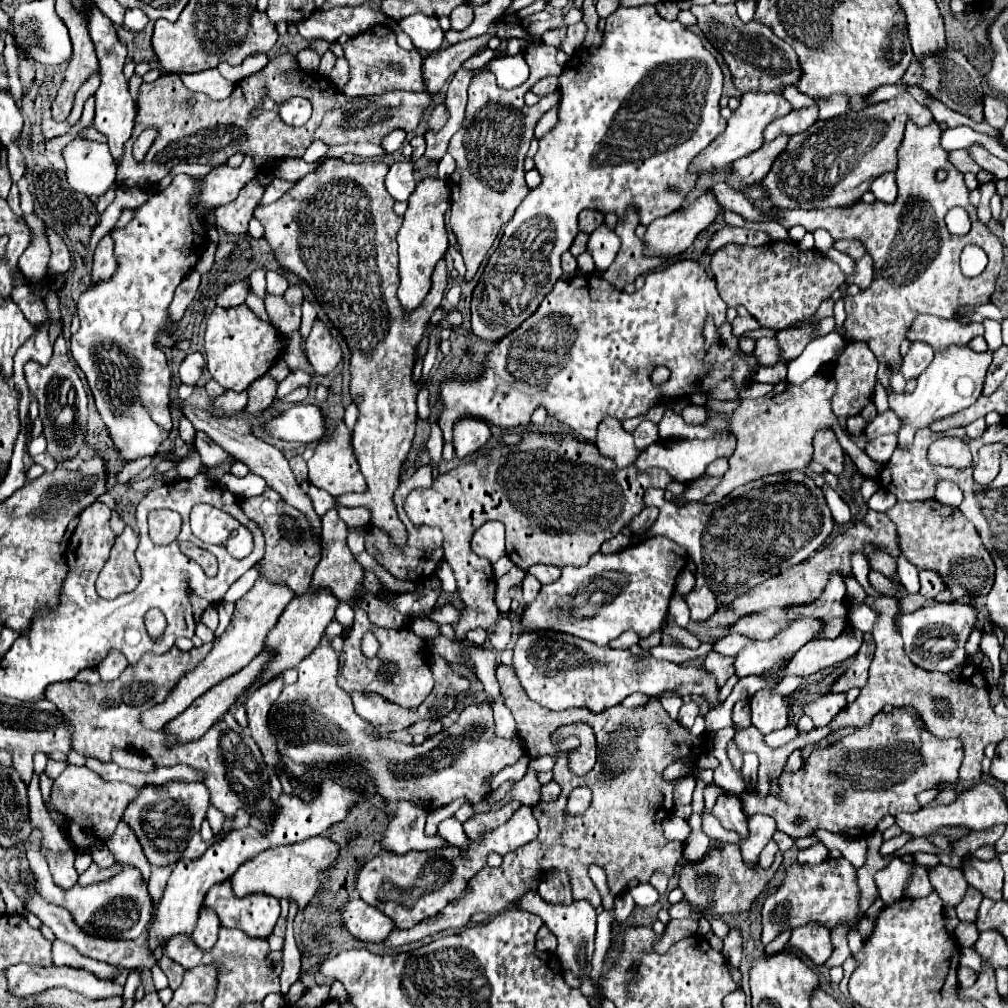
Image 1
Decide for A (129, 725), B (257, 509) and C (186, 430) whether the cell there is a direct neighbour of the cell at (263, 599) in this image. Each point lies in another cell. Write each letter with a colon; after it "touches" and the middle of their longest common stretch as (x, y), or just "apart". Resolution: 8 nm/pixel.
A: touches (183, 676)
B: touches (279, 583)
C: apart

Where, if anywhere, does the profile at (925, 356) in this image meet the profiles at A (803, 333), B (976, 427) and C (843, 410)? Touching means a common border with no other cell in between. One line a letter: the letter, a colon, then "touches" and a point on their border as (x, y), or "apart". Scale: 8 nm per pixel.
A: apart
B: apart
C: apart

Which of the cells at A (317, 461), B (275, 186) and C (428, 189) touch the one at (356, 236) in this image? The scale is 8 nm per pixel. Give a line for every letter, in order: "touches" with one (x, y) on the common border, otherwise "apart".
A: touches (359, 468)
B: touches (278, 198)
C: touches (398, 275)

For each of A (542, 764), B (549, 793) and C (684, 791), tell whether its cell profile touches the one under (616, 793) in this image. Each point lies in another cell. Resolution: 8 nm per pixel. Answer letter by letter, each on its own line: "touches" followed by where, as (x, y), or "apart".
A: touches (548, 755)
B: touches (559, 793)
C: touches (674, 790)

